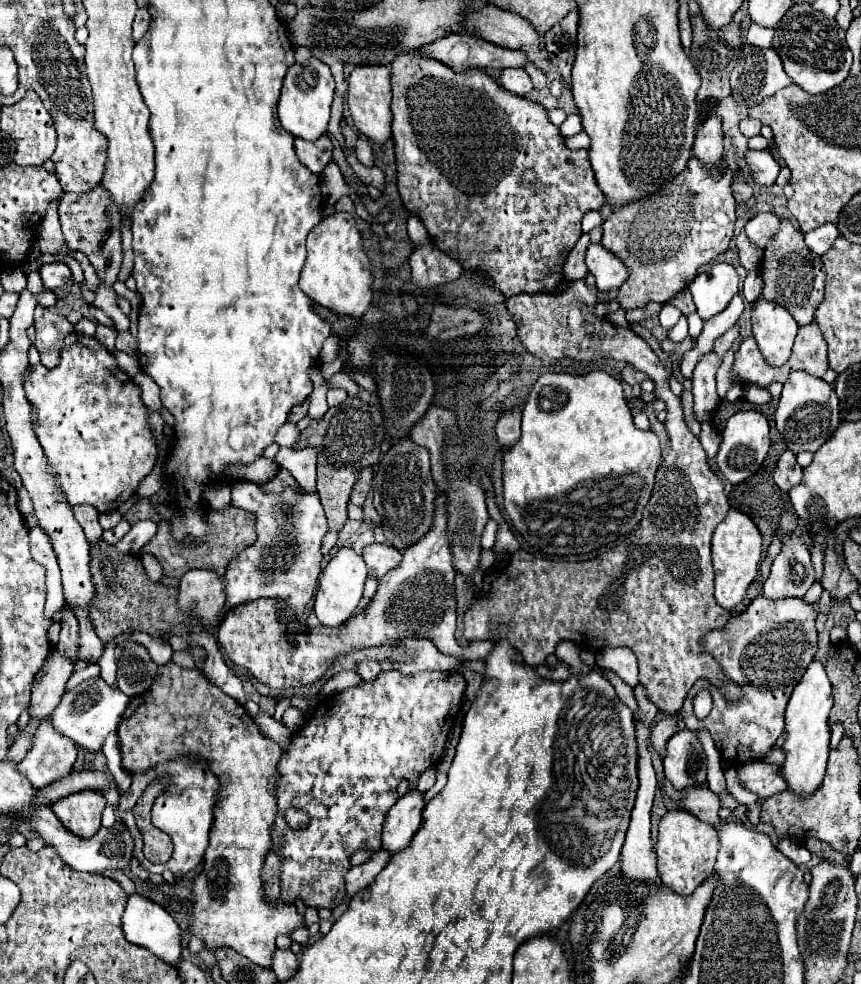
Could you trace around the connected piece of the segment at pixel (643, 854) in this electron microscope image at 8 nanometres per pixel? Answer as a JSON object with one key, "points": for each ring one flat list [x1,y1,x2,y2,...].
{"points":[[637,725,637,741,641,743,641,763,639,763,639,791,637,791,637,799,635,799,635,807,631,813,631,825,627,829,627,837,623,843,623,851,621,851,621,873,625,877,637,877,637,879,645,879,645,881,653,881,653,883,661,883,659,875,657,875,657,867,655,867,655,851,651,845,651,807,653,807,653,795,657,789,657,781,655,781,655,771,651,765,651,757,647,753,647,735,649,729]]}

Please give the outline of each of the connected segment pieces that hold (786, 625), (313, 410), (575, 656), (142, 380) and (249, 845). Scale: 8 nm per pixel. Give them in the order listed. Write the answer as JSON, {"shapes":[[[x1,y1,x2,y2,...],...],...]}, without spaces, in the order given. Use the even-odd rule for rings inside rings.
{"shapes":[[[757,597,743,613,731,617,723,629,713,629,701,639,703,651,715,657,725,669,725,675,745,689,745,697,737,705,727,705,715,685,699,679,691,687,679,713,687,729,709,729,725,763,739,767,749,761,761,761,773,749,785,729,785,707,791,691,801,681,817,651,815,619,817,611,803,599,771,601],[701,689,713,695,713,709,703,721,693,713,693,699]],[[318,367,317,369,311,369,309,376,313,383,313,391,309,397,307,416,311,419,320,419,329,409,326,400,328,385]],[[561,641,557,645,557,649,555,649,555,655,557,655,557,659,565,661,573,669,573,673,589,673,593,669,593,667,587,667,579,659,579,647,575,643,571,643,571,641]],[[139,373,137,377,133,377,133,381,139,385,141,389,141,397,143,397,143,403,149,407,149,409,161,409,161,401,159,401,159,387,157,383,147,375,147,373]],[[167,663,161,667,161,675,153,687,141,695,135,695,125,715,119,723,119,749,123,757,123,767,127,771,145,771,157,763,175,759,179,755,191,755,201,757,209,763,209,769,217,775,221,783,219,791,219,803,215,807,215,823,209,839,209,847,205,851,203,859,203,871,193,881,193,893,191,893,191,925,189,933,199,937,205,943,207,951,217,951,221,947,229,947,255,965,271,967,273,963,273,951,275,951,275,939,279,935,291,935,295,929,305,927,303,915,297,911,293,903,267,901,265,897,265,883,261,879,265,857,271,851,271,827,277,815,277,783,279,783,279,771,277,763,283,757,281,747,263,737,253,723,253,719,247,715,243,705,239,705,233,697,225,695,217,685,213,685,199,669,181,669,175,663]]]}

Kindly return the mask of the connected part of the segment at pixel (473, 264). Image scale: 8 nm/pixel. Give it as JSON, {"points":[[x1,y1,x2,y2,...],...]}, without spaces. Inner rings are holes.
{"points":[[413,49,413,51,399,53,391,61,391,87,393,87,393,103,391,103,393,141,395,141,395,153,397,153,397,187,399,187,405,207,411,213,421,217,433,243,441,251,457,257,463,263,463,269,467,269,467,271,475,269,479,273,485,273,485,277,505,297,519,295,519,293,553,293,553,289,563,281,561,267,565,263,565,255,569,255,569,251,581,237,581,217,587,211,599,209,601,205,605,205,605,197,601,195,601,191,597,187,597,181,595,181,595,175,593,175,593,169,591,169,591,163,587,157,587,149,577,149,577,151,567,149,559,129,547,119,545,107,541,107,539,103,529,101,525,97,511,95,501,85,497,85,483,69,467,69,463,73,457,73,451,67,447,67,445,63,441,63,433,57,421,55,417,49],[527,169,531,169,535,173,535,181,531,185,523,185,523,173]]}

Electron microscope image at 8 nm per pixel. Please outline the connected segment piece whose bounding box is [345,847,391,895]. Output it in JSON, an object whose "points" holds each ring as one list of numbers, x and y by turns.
{"points":[[381,847,379,851,373,851,371,857,365,863,361,863,359,867,351,867,347,877,345,877,345,891,347,891,347,895,355,895,359,889,363,889,369,883,373,883,377,873,387,865,389,857,391,857,391,853]]}

